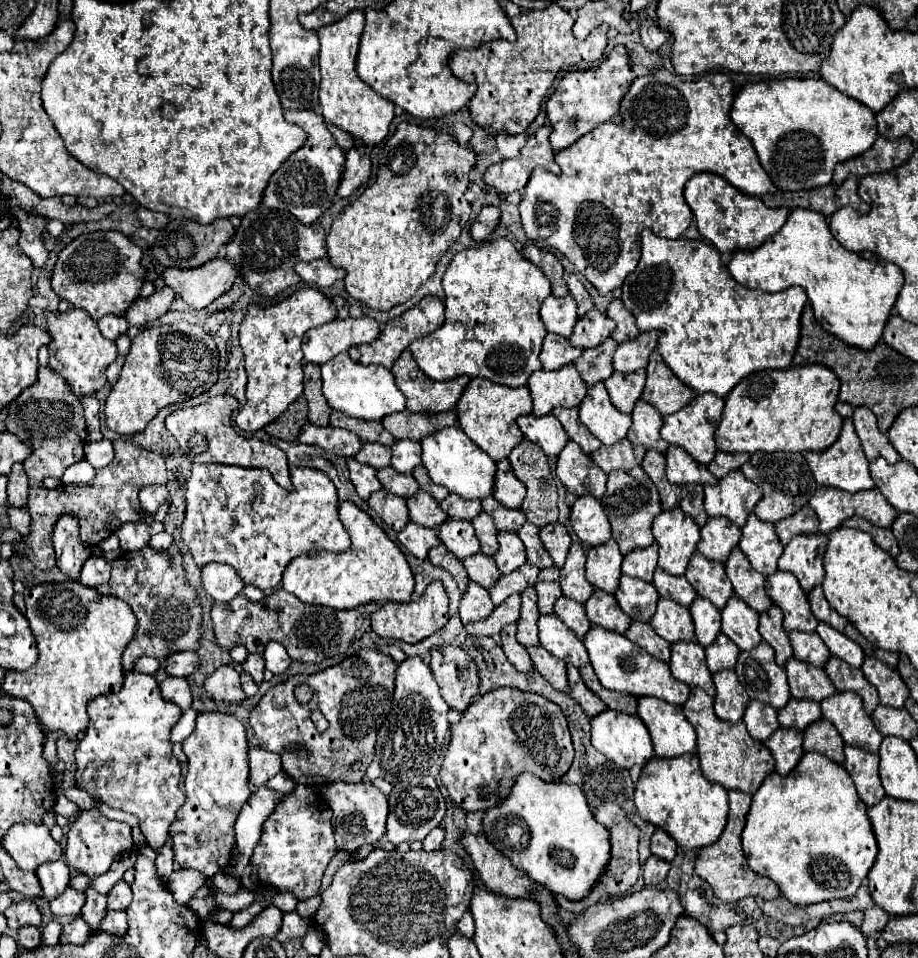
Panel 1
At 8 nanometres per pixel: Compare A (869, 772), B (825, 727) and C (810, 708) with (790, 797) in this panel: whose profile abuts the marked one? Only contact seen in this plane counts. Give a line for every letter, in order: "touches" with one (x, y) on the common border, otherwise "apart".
A: touches (854, 786)
B: touches (826, 756)
C: apart

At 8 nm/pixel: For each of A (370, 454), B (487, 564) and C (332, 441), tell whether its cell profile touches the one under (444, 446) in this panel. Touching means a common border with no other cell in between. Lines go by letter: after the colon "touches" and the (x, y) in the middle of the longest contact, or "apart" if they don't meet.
A: apart
B: apart
C: apart

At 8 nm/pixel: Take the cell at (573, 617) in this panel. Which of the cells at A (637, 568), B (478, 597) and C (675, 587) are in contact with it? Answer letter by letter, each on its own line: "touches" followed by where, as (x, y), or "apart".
A: apart
B: apart
C: apart

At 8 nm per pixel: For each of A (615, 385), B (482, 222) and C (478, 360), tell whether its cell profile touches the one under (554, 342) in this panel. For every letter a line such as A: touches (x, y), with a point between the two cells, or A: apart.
A: apart
B: apart
C: touches (540, 351)

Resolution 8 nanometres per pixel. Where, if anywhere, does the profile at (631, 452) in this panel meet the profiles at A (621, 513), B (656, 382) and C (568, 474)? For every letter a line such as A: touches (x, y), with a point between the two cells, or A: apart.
A: touches (623, 469)
B: apart
C: touches (598, 465)

